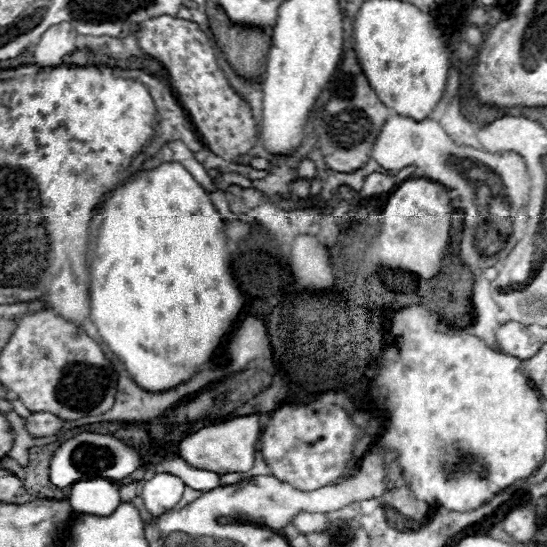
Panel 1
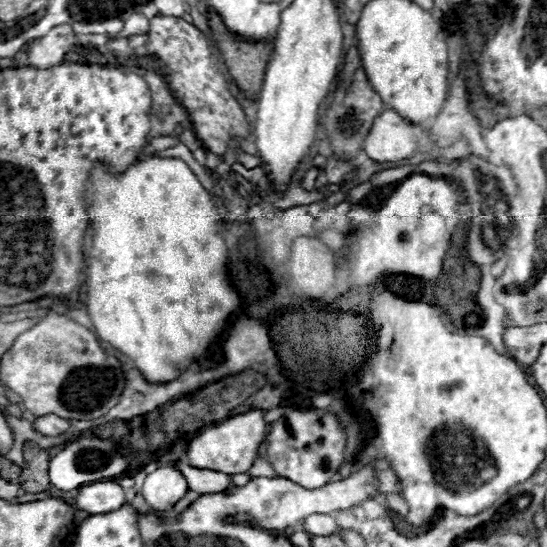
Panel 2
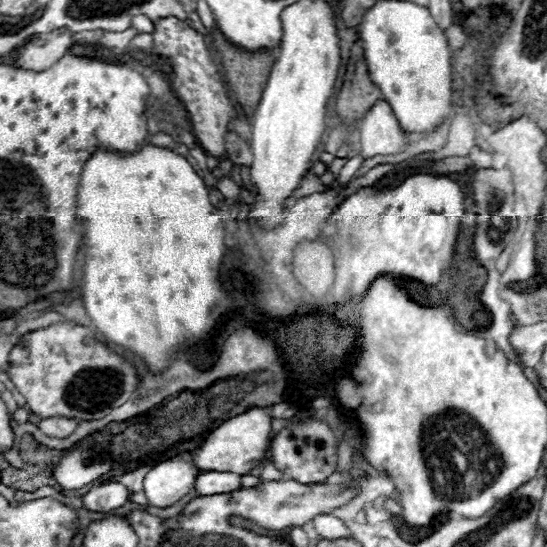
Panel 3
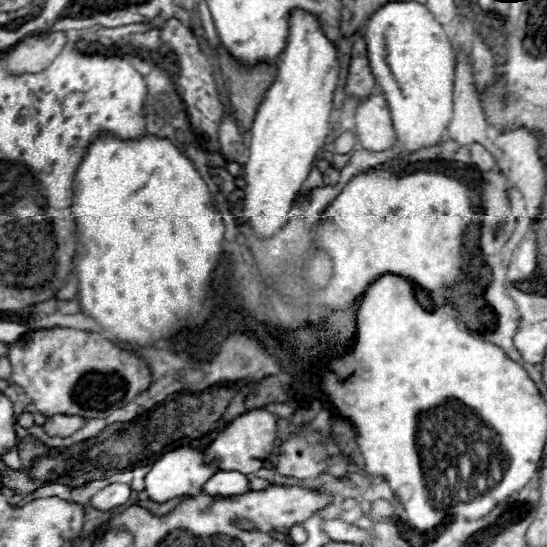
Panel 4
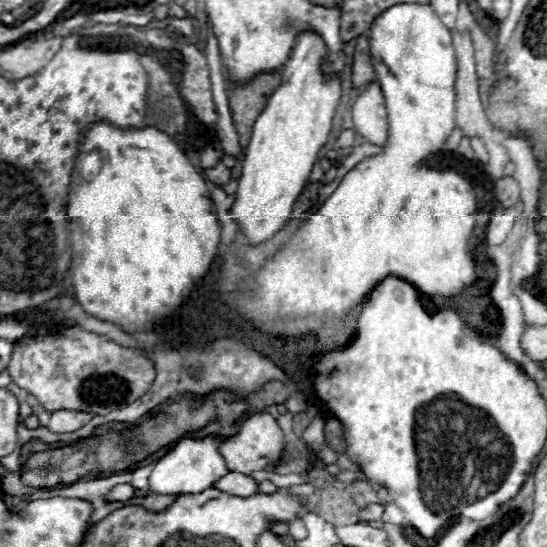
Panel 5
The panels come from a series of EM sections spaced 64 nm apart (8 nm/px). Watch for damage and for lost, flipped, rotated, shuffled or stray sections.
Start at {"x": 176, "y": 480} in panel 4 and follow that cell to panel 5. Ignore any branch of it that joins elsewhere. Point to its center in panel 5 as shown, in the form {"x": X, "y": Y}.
{"x": 195, "y": 464}

